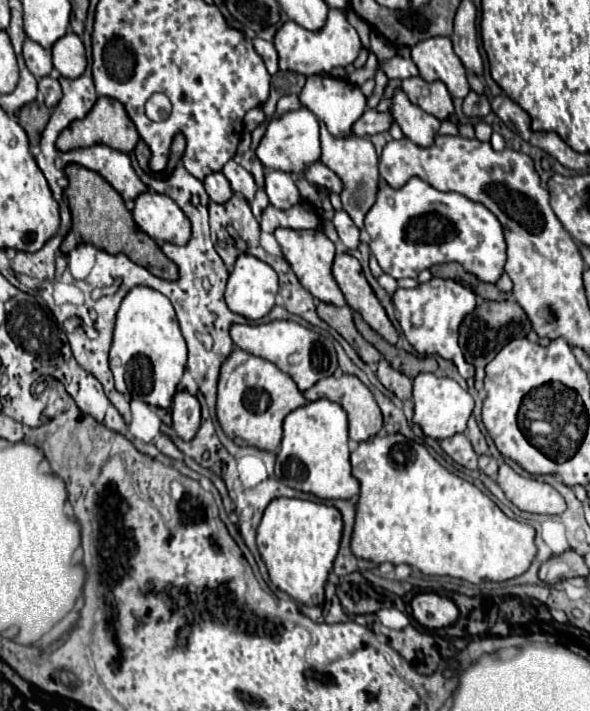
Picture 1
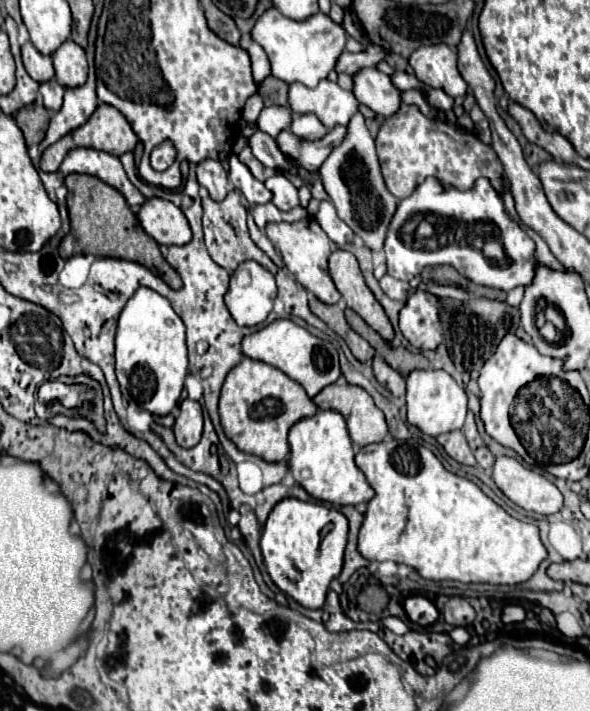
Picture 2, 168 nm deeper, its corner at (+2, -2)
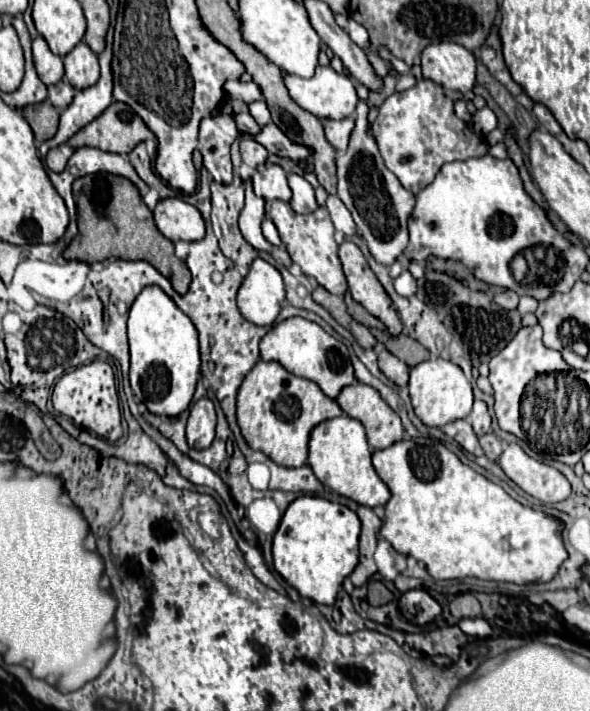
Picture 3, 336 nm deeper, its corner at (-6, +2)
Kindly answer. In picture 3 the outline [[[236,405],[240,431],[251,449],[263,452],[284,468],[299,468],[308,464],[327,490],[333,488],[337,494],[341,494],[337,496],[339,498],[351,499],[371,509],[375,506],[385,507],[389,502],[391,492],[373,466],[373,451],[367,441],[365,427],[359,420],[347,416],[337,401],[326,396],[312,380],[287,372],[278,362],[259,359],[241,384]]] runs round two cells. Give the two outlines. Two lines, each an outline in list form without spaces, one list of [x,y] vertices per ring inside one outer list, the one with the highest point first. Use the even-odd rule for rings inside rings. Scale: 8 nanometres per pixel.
[[[259,359],[256,367],[252,368],[252,371],[249,371],[245,376],[244,383],[241,384],[240,391],[238,391],[236,405],[237,422],[249,447],[255,451],[263,452],[275,464],[284,468],[305,466],[313,428],[325,420],[332,420],[344,413],[337,401],[326,396],[315,382],[287,372],[278,362],[264,361],[263,359]]]
[[[343,413],[342,416],[325,420],[313,428],[307,464],[327,490],[333,488],[337,494],[341,494],[337,497],[351,499],[371,509],[375,506],[385,507],[391,498],[391,492],[379,478],[372,463],[372,454],[363,424]]]

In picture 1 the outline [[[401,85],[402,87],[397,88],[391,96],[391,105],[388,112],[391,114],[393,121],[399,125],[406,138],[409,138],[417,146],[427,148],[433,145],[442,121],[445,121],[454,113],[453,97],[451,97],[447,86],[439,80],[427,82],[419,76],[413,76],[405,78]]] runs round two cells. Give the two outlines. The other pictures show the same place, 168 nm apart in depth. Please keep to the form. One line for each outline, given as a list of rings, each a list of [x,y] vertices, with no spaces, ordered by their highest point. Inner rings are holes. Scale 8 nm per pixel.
[[[413,76],[405,78],[401,85],[411,103],[438,120],[445,121],[454,113],[453,97],[443,82],[427,82],[419,76]]]
[[[402,87],[393,92],[388,112],[406,138],[424,148],[433,145],[442,121],[411,103]]]

